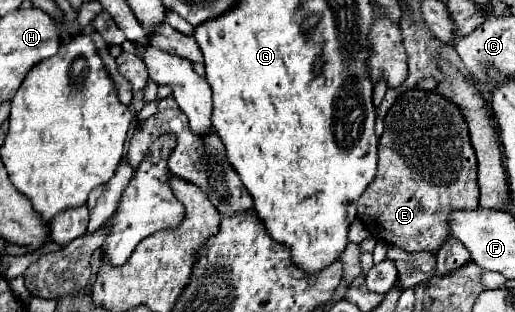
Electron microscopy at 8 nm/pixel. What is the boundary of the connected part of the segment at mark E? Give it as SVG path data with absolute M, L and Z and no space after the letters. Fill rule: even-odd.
M411 88L403 92L385 116L385 132L379 138L377 176L371 186L367 186L367 192L363 192L363 196L359 198L359 220L379 242L395 244L405 252L437 252L449 236L449 212L471 210L477 206L477 156L461 110L457 108L457 104L435 90Z

